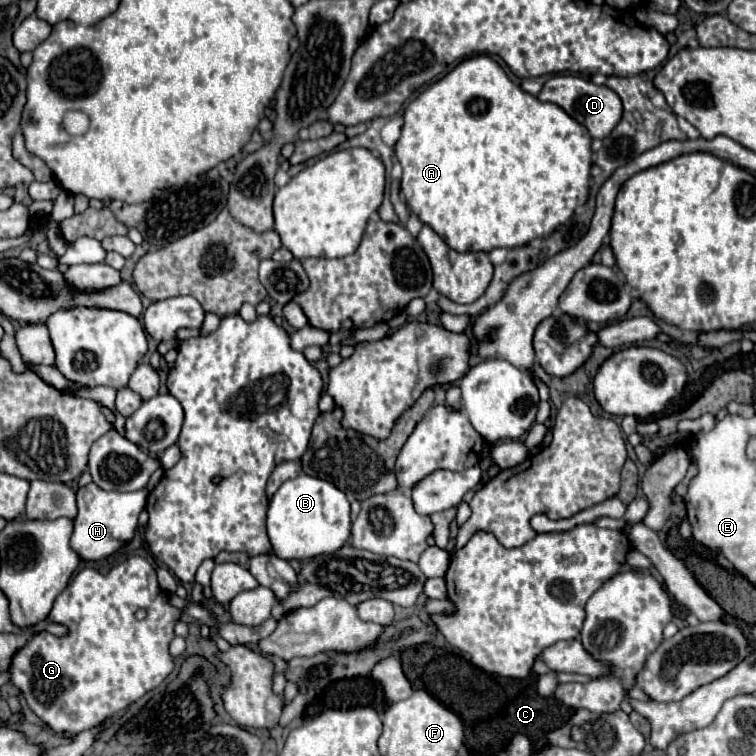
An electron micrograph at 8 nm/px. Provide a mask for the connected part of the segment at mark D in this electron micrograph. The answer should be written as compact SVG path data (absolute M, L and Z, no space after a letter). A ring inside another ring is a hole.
M554 75L554 77L550 77L544 83L542 91L538 93L538 99L560 105L572 119L582 123L594 139L604 139L616 127L616 123L622 117L622 101L612 89L608 89L606 85L594 85L592 81L576 77L576 75Z

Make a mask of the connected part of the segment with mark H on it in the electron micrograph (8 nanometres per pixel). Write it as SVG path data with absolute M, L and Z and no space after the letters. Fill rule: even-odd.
M88 483L84 487L78 487L78 515L74 519L74 533L72 533L72 547L78 551L82 559L98 561L122 547L122 543L130 541L134 537L134 531L138 527L138 515L146 507L148 491L104 491L96 483Z

